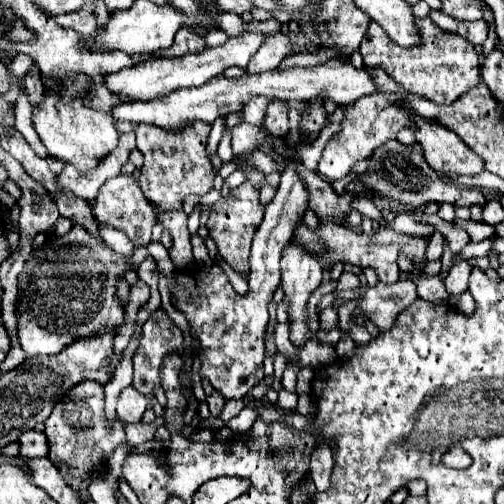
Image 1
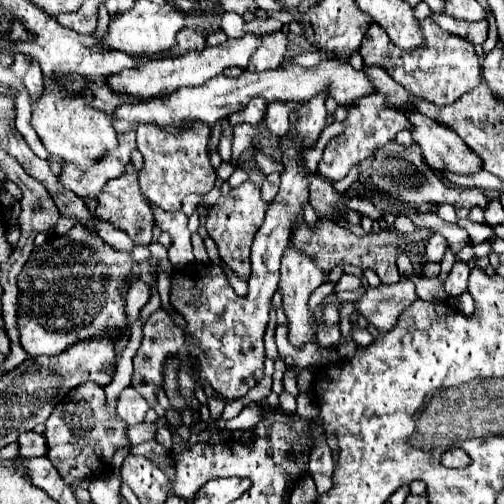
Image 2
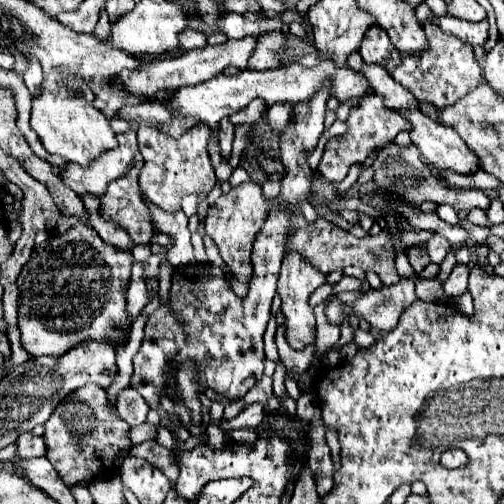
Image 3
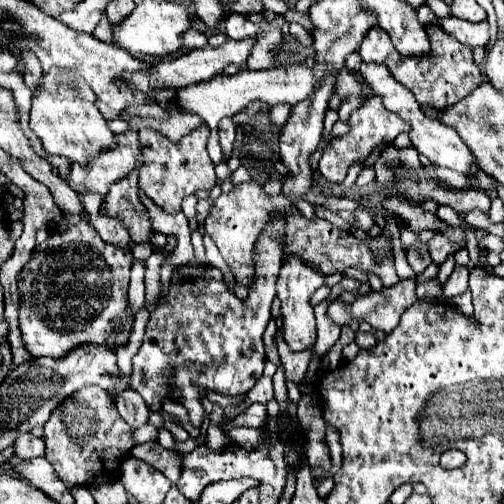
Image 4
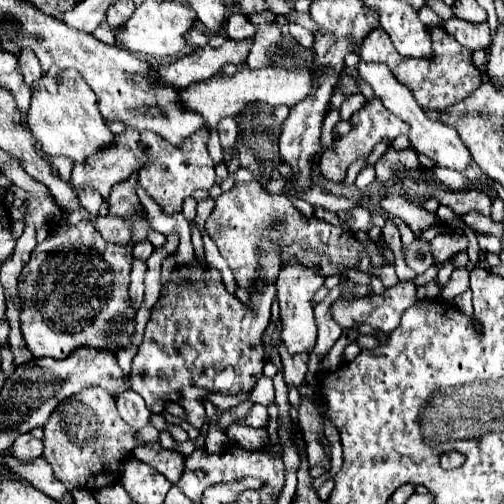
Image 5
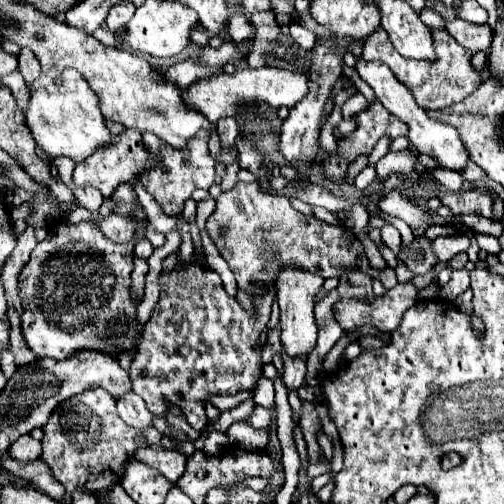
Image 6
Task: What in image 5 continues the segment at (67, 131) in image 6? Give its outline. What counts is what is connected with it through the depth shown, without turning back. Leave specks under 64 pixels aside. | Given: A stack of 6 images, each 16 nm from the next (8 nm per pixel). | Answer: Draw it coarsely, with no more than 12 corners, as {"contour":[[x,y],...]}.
{"contour":[[76,70],[40,78],[28,126],[84,164],[114,134]]}

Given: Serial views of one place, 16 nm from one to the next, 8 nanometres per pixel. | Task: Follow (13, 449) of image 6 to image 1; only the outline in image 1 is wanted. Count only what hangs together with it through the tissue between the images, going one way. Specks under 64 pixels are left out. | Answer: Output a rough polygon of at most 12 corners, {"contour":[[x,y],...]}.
{"contour":[[38,430],[22,432],[20,456],[46,458],[48,440]]}

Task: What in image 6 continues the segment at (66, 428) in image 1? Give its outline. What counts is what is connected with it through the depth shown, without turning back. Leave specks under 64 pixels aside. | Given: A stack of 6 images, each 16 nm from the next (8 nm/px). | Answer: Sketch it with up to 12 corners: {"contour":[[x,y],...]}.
{"contour":[[104,388],[46,422],[42,458],[66,492],[120,482],[140,430]]}

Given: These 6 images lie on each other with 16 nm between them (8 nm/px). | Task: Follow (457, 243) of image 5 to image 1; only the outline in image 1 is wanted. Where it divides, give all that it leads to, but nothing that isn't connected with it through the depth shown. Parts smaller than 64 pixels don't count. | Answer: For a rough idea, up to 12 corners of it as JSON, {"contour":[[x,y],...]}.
{"contour":[[434,232],[429,239],[426,257],[429,261],[442,258],[444,237]]}

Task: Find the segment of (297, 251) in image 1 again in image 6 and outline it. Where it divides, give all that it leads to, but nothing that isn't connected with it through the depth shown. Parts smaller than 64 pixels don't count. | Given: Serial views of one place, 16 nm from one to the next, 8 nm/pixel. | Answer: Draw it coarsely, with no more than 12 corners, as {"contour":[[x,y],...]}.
{"contour":[[296,266],[276,282],[282,344],[316,346],[314,296],[324,278]]}

